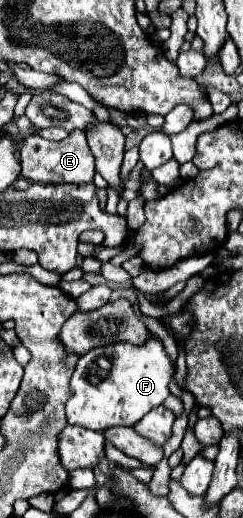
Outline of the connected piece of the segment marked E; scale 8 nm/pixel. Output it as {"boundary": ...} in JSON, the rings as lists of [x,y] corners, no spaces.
{"boundary":[[[72,131],[66,139],[52,143],[42,139],[40,135],[28,137],[20,149],[22,153],[22,177],[32,183],[90,183],[96,175],[94,167],[94,155],[88,149],[86,133],[84,131]]]}

